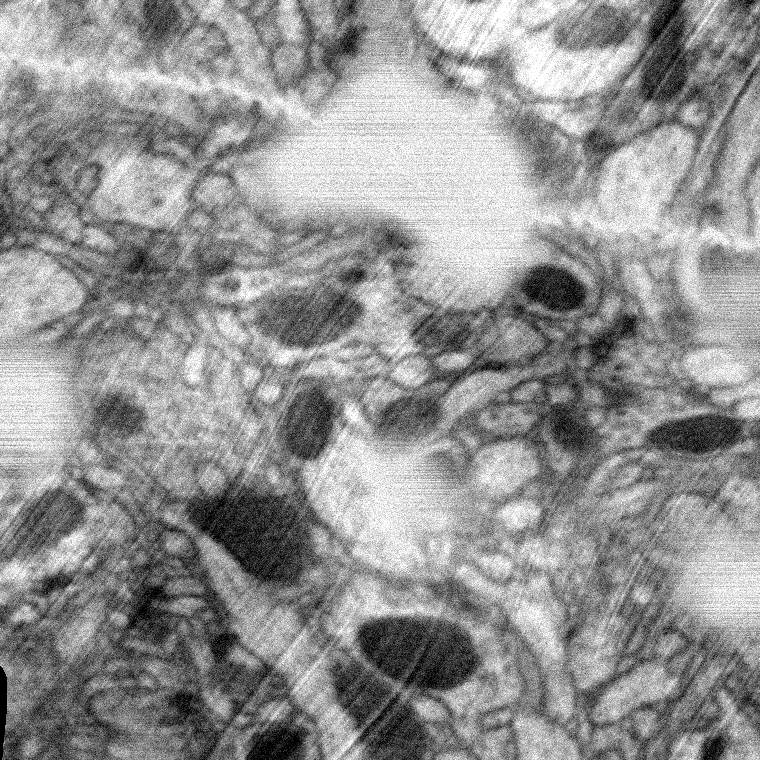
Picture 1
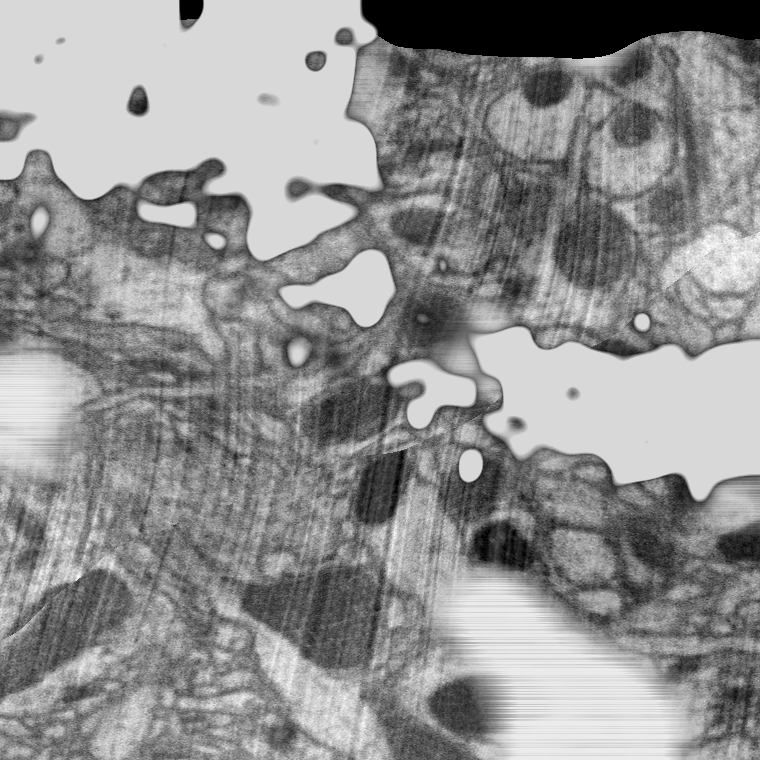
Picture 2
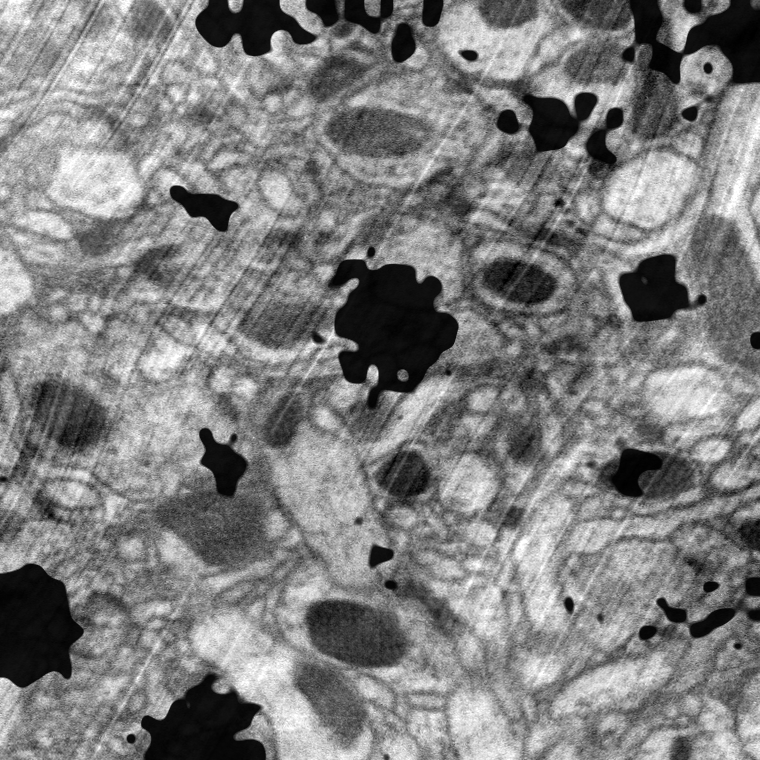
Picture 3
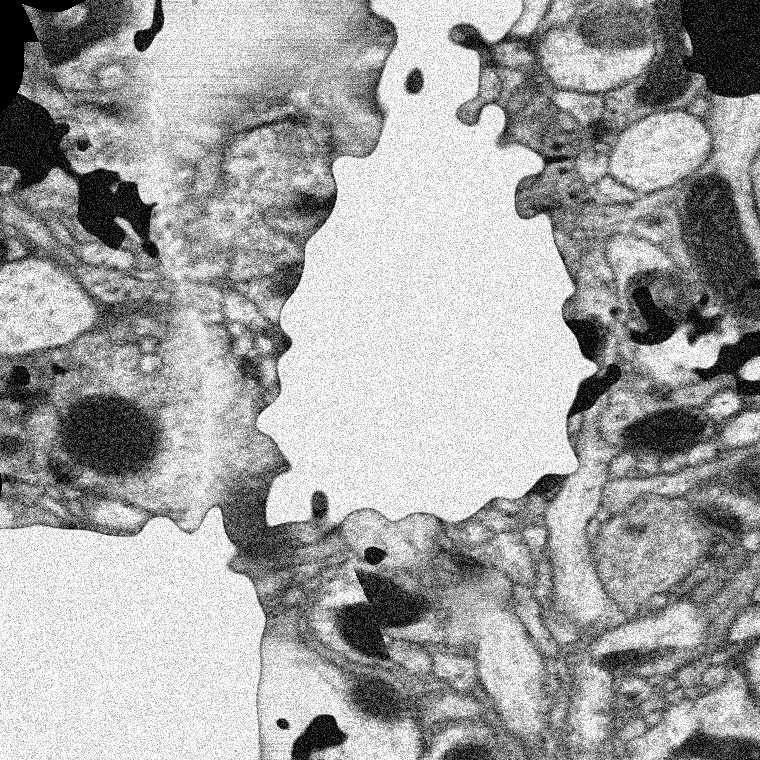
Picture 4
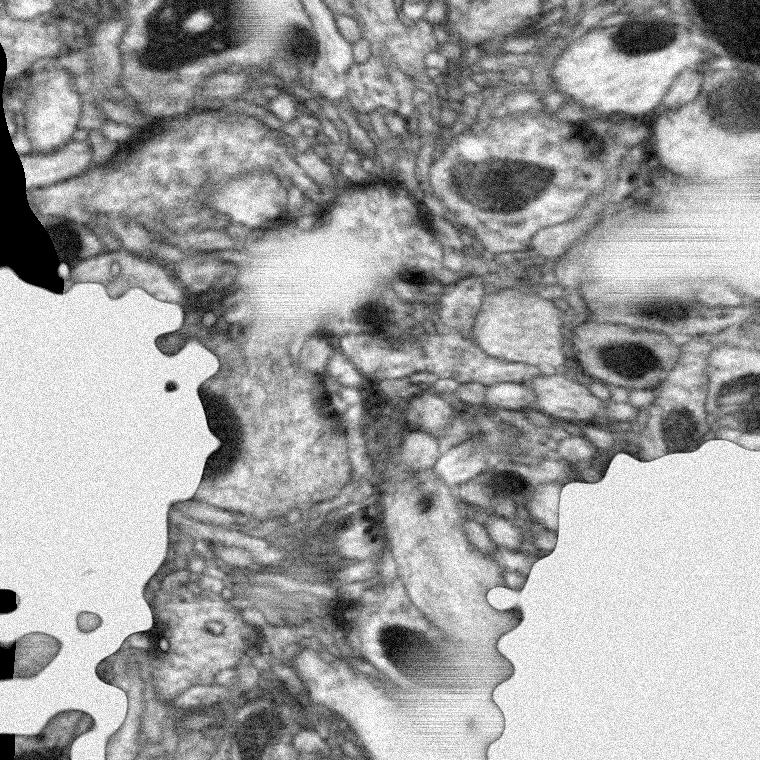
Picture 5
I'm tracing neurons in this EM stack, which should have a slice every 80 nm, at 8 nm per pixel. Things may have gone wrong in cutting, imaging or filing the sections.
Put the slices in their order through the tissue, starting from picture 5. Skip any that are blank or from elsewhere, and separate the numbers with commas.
5, 4, 3, 1, 2

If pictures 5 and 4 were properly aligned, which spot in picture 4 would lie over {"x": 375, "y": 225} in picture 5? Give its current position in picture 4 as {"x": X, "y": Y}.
{"x": 269, "y": 166}

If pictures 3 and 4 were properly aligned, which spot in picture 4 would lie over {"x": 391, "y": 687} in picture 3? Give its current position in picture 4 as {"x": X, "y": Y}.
{"x": 421, "y": 643}

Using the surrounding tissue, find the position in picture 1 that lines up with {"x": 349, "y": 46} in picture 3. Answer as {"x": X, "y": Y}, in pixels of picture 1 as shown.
{"x": 354, "y": 27}

